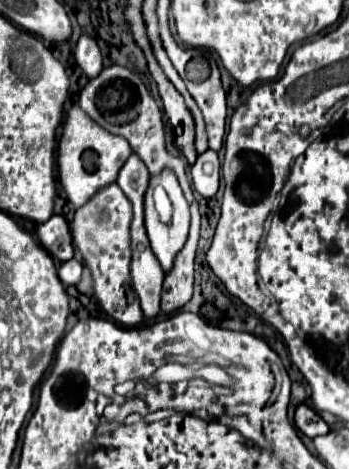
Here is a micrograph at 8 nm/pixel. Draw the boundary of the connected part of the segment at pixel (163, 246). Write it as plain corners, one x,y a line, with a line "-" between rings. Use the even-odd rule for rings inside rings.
163,168
159,174
151,176
151,182
149,182
149,188
145,192
145,226
147,226
147,234
149,234
149,242
151,242
151,248
157,256
157,260
161,262
163,270
167,272
169,266
173,264
173,258
177,254
177,250
181,250
181,244
185,244
185,238
187,238
187,232
189,232
189,204
181,192
181,186
177,182
177,176
171,168
-
151,184
161,184
171,200
171,206
173,206
173,214
171,214
171,222
165,224
159,220
159,214
155,210
155,204
153,204
153,194
151,194

